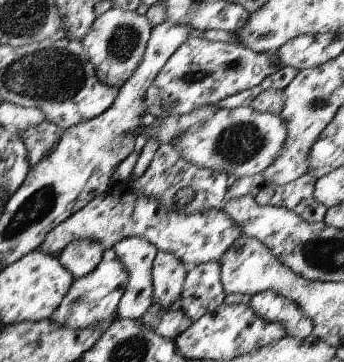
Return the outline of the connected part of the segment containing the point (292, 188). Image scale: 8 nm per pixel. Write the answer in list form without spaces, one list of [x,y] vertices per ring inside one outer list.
[[[306,172],[285,185],[262,186],[255,201],[259,205],[287,208],[309,223],[323,222],[327,208],[314,198],[316,181]]]

